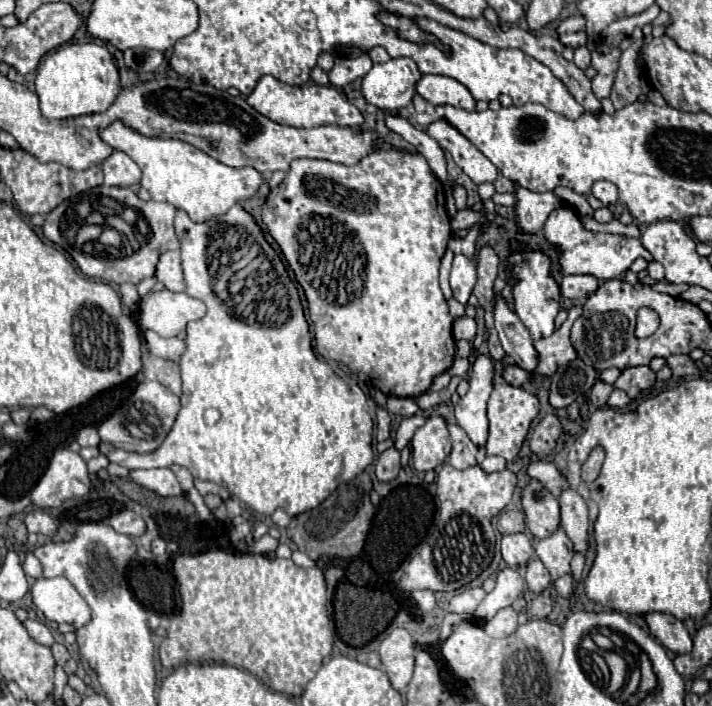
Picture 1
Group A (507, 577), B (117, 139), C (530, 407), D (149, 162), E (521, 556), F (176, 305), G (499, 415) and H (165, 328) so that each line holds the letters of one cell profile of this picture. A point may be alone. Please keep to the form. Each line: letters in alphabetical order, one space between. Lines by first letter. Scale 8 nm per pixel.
A
B D
C G
E
F H

